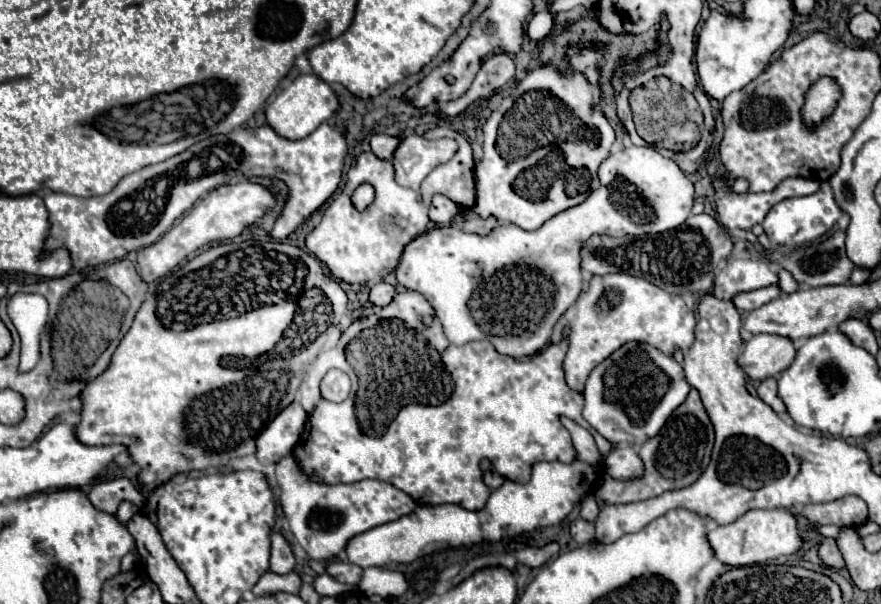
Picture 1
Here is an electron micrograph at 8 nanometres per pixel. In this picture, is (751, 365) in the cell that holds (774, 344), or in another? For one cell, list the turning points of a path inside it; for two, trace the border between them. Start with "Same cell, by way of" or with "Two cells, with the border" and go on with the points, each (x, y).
Same cell, by way of (754, 370)

